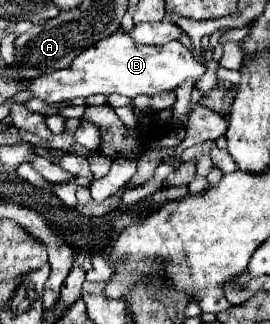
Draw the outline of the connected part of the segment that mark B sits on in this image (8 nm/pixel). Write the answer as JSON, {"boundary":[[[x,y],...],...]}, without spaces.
{"boundary":[[[114,33],[96,45],[82,51],[68,69],[54,71],[50,75],[42,75],[30,83],[30,91],[34,97],[40,97],[48,103],[60,103],[70,101],[76,97],[88,97],[88,95],[110,95],[118,93],[124,97],[138,97],[138,95],[160,95],[168,91],[176,91],[178,85],[184,83],[184,79],[202,79],[206,73],[206,67],[198,63],[192,57],[192,51],[184,47],[180,41],[170,41],[166,45],[138,45],[134,43],[128,33]]]}

